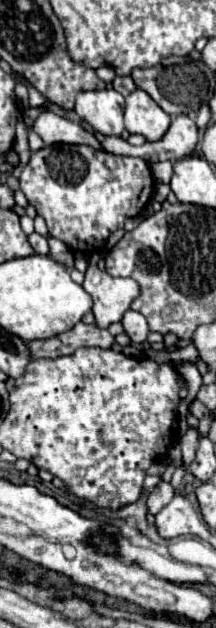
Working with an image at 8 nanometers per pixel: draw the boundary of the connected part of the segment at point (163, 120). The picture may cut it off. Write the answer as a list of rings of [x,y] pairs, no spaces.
[[[135,89],[125,97],[125,129],[139,133],[147,141],[157,141],[167,131],[171,117],[143,91]]]

